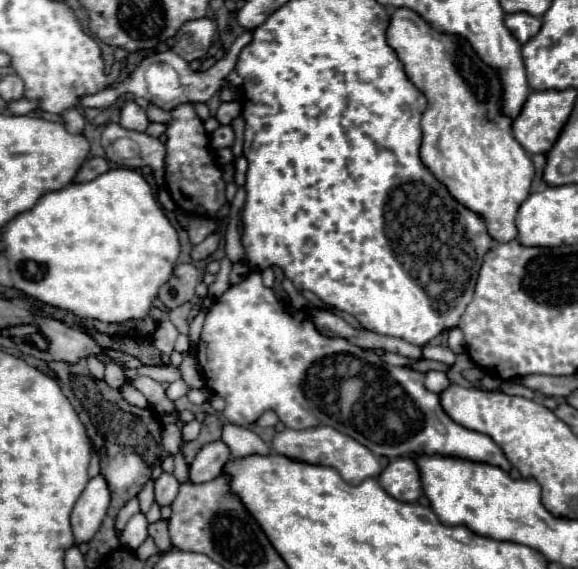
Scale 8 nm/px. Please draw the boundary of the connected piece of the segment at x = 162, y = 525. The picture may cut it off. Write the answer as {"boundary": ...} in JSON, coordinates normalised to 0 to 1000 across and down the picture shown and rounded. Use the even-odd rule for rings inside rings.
{"boundary":[[[273,912],[270,919],[260,919],[256,923],[256,940],[270,951],[277,972],[284,972],[284,968],[291,968],[298,961],[294,944],[291,944],[291,919],[284,912]]]}

